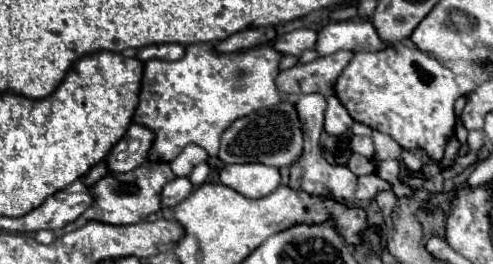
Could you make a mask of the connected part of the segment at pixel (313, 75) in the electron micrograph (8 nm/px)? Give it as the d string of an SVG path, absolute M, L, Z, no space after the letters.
M337 51L326 57L318 57L312 63L296 65L278 75L276 85L280 91L294 93L322 93L324 97L334 95L334 85L342 69L348 65L352 51Z

